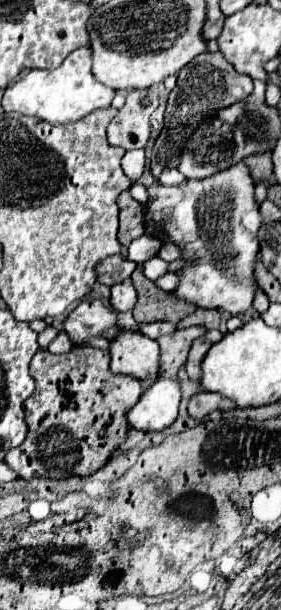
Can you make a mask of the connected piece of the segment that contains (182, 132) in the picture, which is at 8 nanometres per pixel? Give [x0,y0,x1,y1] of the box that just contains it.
[151,53,253,177]

